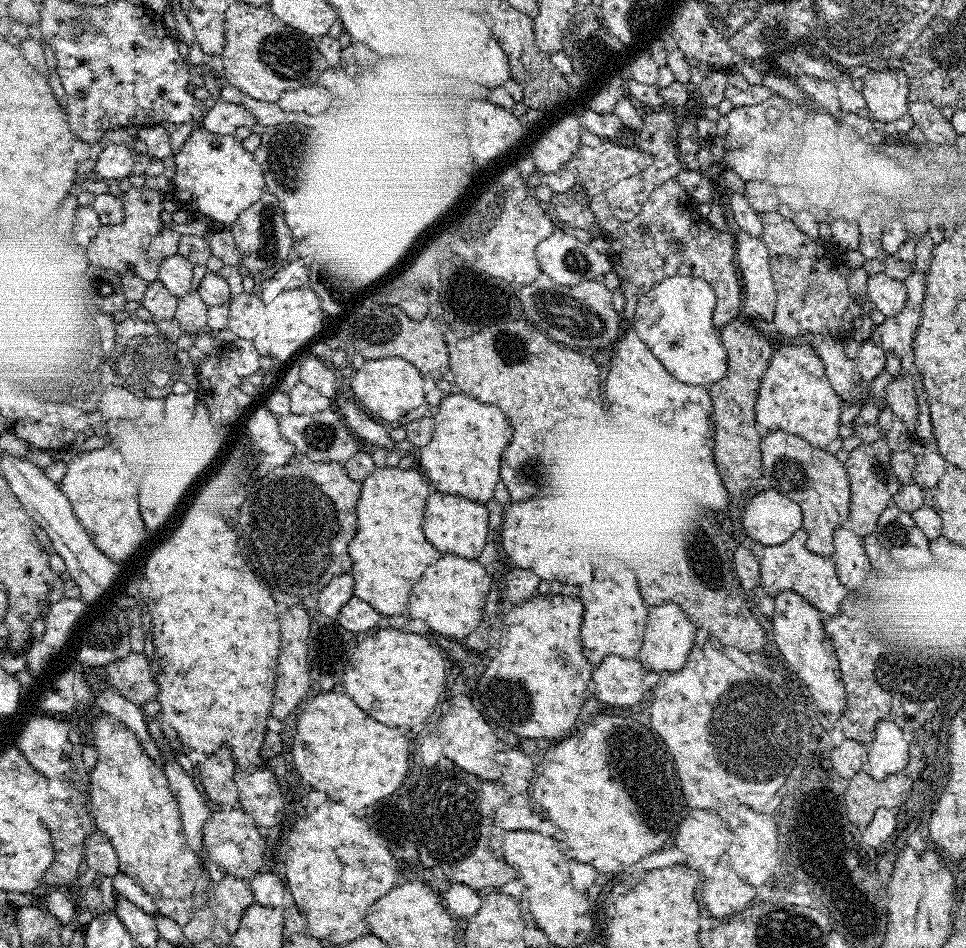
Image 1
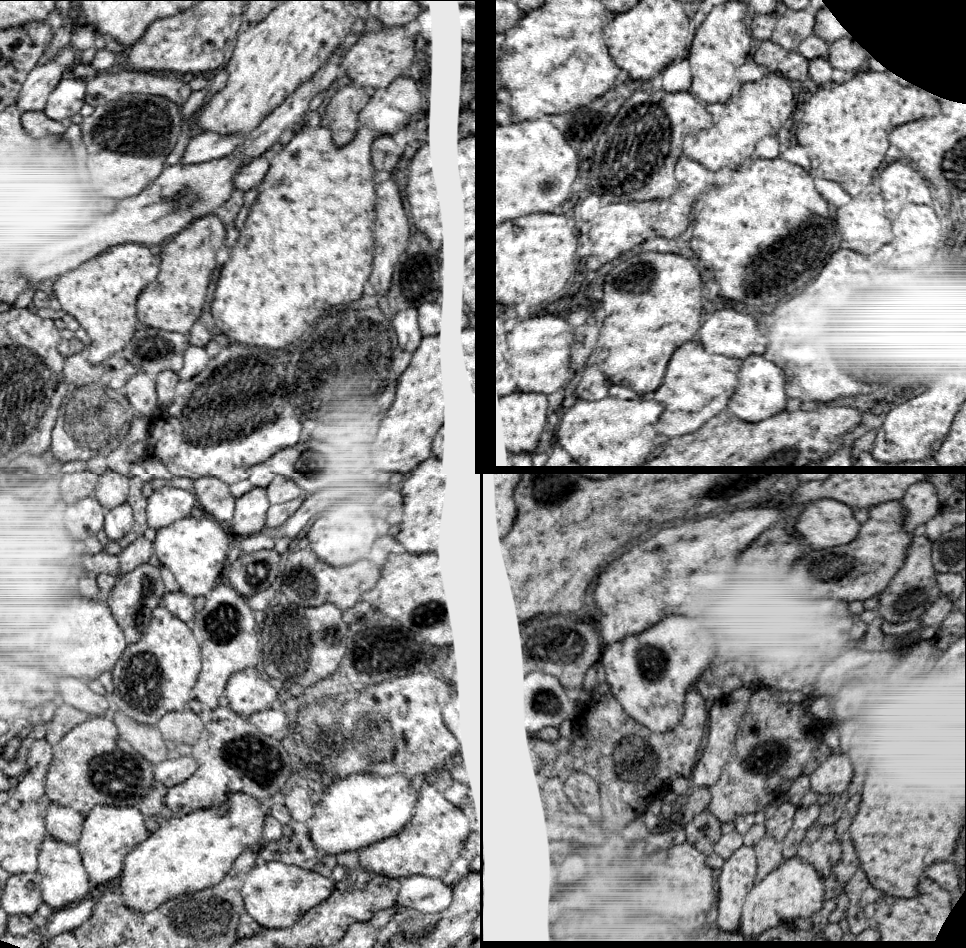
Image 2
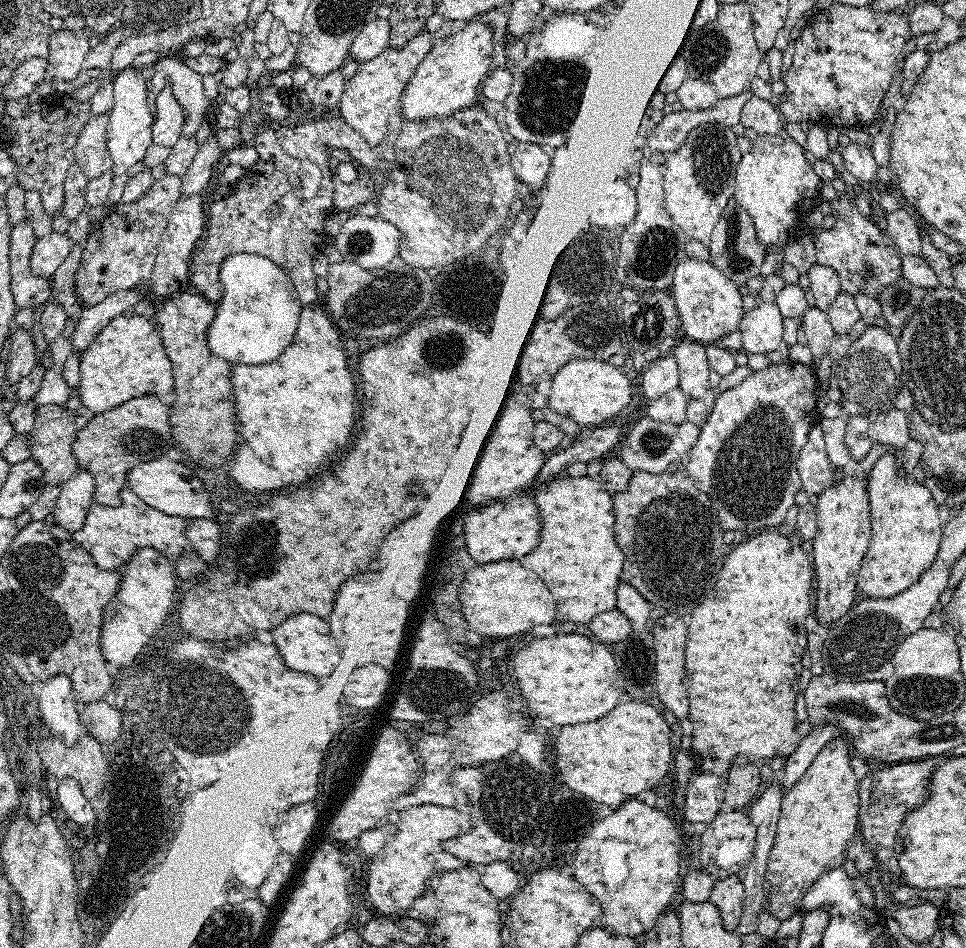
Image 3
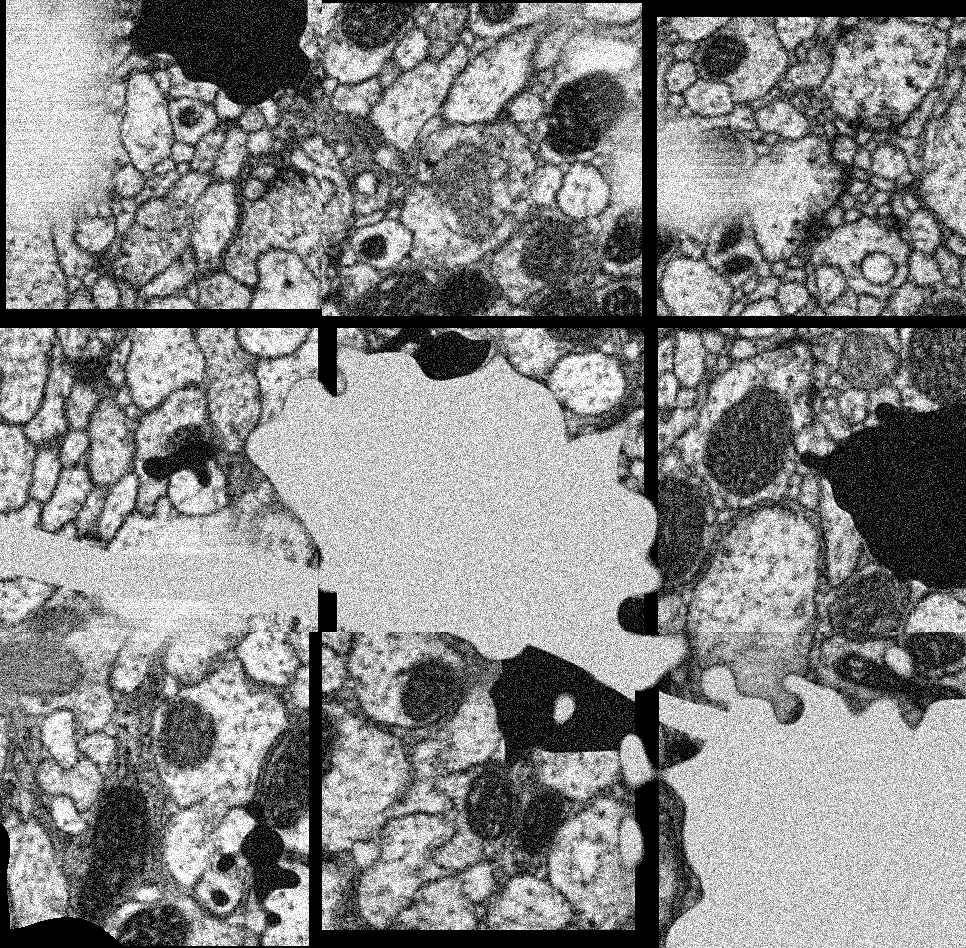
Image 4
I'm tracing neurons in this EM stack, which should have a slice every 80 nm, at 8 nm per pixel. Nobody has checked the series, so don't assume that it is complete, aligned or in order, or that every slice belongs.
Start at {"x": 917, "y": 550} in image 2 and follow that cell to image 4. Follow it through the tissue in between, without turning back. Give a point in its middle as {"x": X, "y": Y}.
{"x": 110, "y": 451}

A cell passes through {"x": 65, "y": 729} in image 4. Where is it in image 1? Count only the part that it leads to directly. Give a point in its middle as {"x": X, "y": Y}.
{"x": 889, "y": 753}

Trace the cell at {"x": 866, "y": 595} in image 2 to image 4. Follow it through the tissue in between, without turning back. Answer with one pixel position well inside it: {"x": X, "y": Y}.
{"x": 181, "y": 429}

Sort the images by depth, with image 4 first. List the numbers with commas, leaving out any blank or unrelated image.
4, 3, 1, 2

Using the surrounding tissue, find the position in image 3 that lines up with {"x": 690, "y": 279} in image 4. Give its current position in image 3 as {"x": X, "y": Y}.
{"x": 698, "y": 282}

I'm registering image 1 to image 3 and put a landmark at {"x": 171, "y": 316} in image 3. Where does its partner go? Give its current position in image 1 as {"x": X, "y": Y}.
{"x": 753, "y": 341}

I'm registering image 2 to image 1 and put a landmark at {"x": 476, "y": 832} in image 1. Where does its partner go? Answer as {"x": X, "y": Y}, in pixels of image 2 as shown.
{"x": 664, "y": 146}

